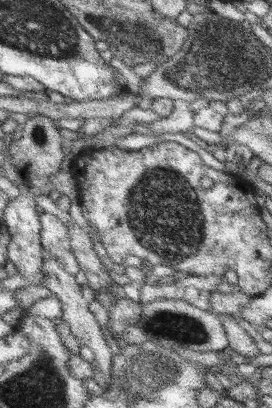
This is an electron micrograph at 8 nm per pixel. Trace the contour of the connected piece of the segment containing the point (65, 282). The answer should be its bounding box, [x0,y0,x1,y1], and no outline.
[43,251,114,383]

